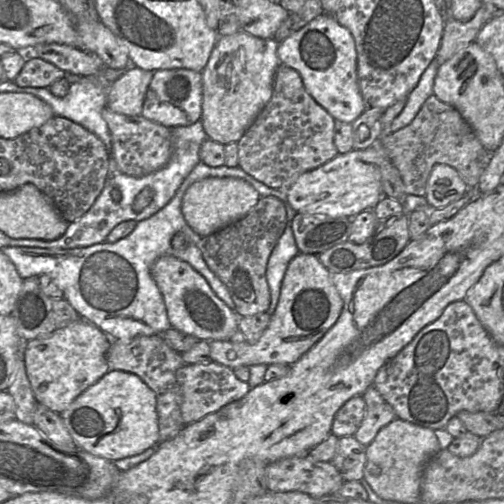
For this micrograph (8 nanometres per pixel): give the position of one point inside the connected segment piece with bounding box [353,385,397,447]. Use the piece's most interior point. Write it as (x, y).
(379, 413)

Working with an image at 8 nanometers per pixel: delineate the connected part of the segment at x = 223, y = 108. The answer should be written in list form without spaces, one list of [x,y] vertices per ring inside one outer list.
[[[244,31],[220,36],[212,50],[202,74],[201,122],[207,138],[222,145],[238,143],[246,131],[270,101],[274,90],[274,79],[281,62],[277,55],[279,42],[275,38],[262,39]]]

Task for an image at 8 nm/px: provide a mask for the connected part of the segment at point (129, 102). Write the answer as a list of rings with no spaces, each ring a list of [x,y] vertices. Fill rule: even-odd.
[[[129,66],[107,91],[107,106],[111,111],[127,116],[141,115],[152,71]]]

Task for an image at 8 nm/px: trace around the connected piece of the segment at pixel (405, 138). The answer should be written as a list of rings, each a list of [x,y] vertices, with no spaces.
[[[433,94],[408,126],[381,137],[379,143],[385,149],[386,157],[400,173],[406,195],[425,196],[428,177],[436,164],[454,168],[469,188],[475,188],[492,155],[458,110]]]

